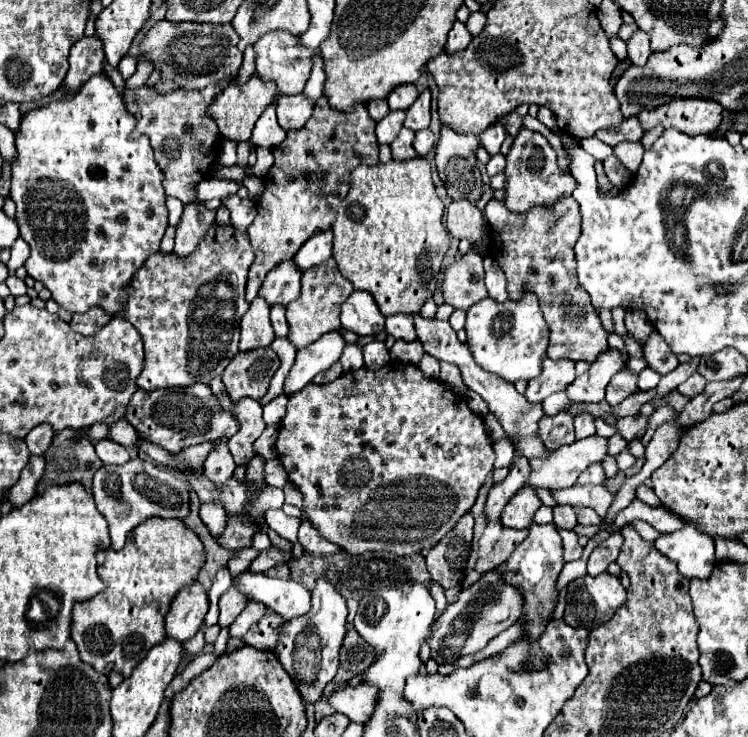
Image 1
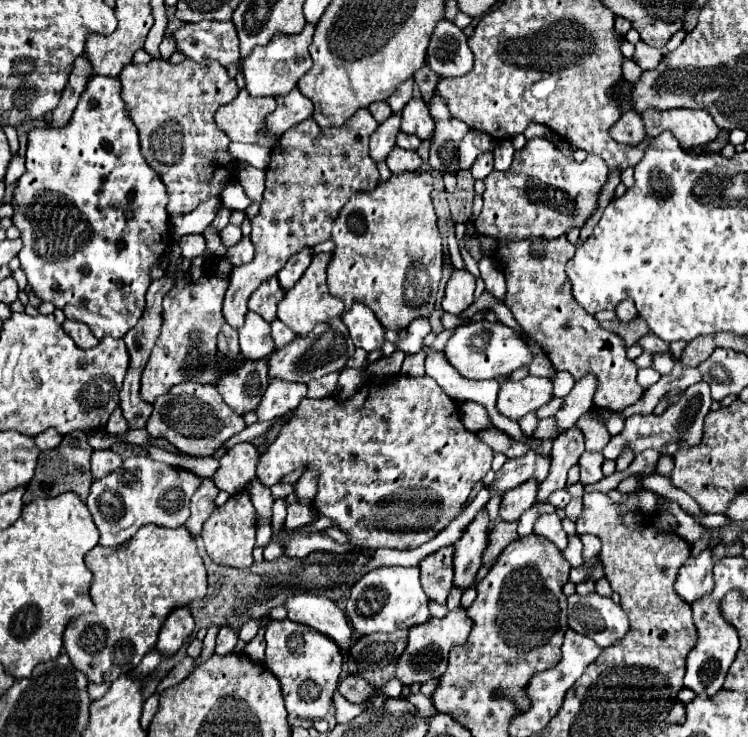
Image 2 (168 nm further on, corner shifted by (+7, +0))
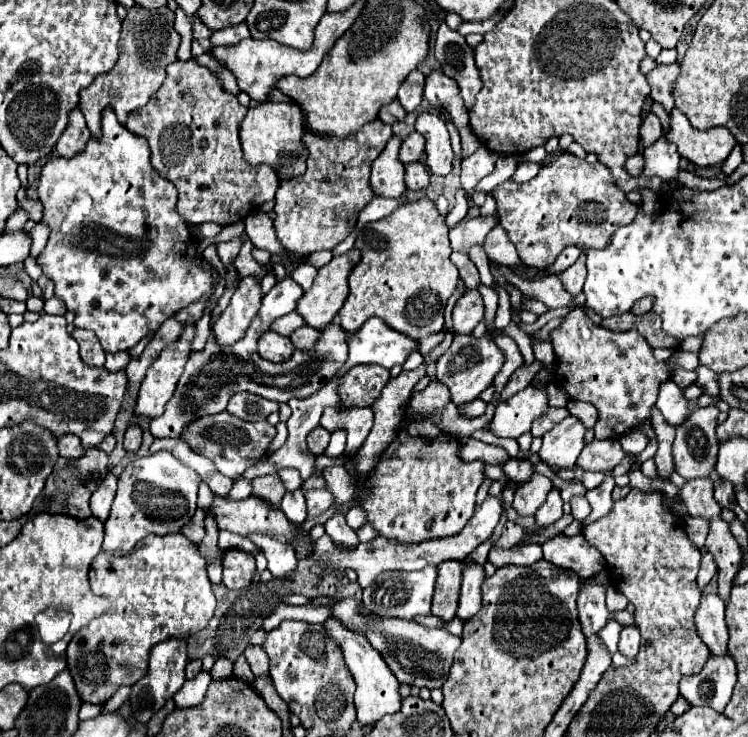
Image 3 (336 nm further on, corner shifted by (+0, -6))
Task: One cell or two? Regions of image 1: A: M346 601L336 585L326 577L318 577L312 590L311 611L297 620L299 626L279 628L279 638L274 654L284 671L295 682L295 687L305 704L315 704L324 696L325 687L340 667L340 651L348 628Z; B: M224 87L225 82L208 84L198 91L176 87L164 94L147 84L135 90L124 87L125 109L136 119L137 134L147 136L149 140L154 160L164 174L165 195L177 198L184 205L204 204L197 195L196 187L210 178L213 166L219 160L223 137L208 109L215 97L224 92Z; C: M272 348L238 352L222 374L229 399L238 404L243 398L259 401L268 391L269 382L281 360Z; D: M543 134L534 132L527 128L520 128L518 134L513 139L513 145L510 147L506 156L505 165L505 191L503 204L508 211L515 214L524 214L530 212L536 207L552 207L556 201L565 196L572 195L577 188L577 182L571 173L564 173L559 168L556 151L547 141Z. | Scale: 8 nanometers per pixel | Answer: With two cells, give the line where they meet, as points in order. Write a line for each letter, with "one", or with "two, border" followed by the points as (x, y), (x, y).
A: one
B: one
C: one
D: one

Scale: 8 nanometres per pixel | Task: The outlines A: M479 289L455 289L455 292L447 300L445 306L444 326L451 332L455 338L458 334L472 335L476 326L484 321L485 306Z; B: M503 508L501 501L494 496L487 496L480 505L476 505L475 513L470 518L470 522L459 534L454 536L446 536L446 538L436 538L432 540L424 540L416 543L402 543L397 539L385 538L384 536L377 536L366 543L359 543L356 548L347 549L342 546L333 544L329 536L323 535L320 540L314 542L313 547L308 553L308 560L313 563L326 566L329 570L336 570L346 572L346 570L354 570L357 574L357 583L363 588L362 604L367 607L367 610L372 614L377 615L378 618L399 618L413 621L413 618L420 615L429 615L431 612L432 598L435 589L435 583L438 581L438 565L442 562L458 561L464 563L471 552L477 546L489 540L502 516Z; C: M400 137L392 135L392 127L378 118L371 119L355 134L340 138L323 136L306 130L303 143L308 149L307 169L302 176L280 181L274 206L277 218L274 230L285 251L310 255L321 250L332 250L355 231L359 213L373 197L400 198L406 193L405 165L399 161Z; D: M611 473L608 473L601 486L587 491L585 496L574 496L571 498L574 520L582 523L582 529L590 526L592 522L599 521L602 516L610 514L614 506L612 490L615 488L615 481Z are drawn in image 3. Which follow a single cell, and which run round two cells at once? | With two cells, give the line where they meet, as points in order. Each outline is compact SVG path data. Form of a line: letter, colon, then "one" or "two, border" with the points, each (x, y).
A: two, border (466, 289), (456, 300), (451, 311), (451, 322), (458, 333)
B: two, border (437, 565), (427, 564), (413, 570), (394, 569), (382, 572), (363, 589)
C: two, border (392, 135), (382, 152), (371, 165), (368, 184), (375, 196)
D: two, border (586, 496), (590, 512), (582, 523)

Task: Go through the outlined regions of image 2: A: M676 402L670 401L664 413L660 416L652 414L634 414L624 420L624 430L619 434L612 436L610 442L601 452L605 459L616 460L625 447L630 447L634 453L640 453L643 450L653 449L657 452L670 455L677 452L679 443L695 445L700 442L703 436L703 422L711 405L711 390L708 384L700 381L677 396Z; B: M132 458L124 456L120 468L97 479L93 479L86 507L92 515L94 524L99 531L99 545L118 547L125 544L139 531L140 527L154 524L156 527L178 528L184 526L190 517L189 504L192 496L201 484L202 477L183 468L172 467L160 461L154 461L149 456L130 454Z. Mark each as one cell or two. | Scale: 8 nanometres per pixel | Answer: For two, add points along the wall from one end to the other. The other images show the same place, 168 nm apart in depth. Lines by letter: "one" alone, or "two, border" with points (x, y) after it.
A: one
B: one

